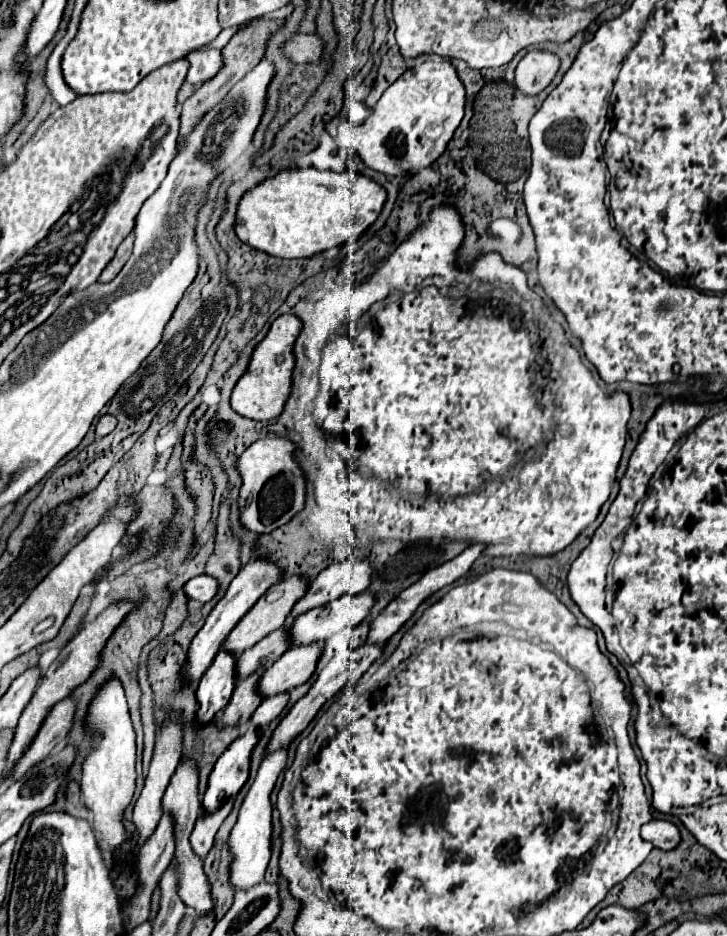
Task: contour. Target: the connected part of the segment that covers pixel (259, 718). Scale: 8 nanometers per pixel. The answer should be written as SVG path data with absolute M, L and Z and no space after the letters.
M280 692L280 694L276 694L276 696L266 698L266 700L258 706L258 710L254 712L254 716L252 716L252 726L264 728L266 724L270 724L270 722L286 708L286 704L288 704L288 692Z

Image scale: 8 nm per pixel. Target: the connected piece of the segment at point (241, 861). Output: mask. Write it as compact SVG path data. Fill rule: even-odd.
M288 748L274 750L272 754L268 754L264 758L256 780L254 780L252 788L248 790L248 794L242 802L238 822L232 828L232 834L230 834L230 840L228 840L228 846L230 846L232 856L234 856L230 880L232 880L232 886L236 890L248 890L264 878L264 872L266 872L266 866L268 866L268 860L270 860L270 854L272 854L272 850L270 850L270 844L272 844L272 802L270 802L270 794L274 790L274 784L276 784L280 772L286 766L286 758L288 758Z

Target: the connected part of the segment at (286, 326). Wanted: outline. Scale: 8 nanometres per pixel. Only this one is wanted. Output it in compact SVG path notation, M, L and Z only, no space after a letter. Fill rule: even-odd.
M294 314L278 316L272 322L270 332L256 346L246 374L238 380L238 384L232 392L230 404L240 416L246 416L252 420L272 420L282 414L284 404L286 404L290 390L292 390L292 370L296 364L294 342L300 332L302 332L302 320Z

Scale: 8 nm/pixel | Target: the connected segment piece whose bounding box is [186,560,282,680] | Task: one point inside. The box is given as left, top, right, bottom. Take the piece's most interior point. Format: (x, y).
(257, 576)

